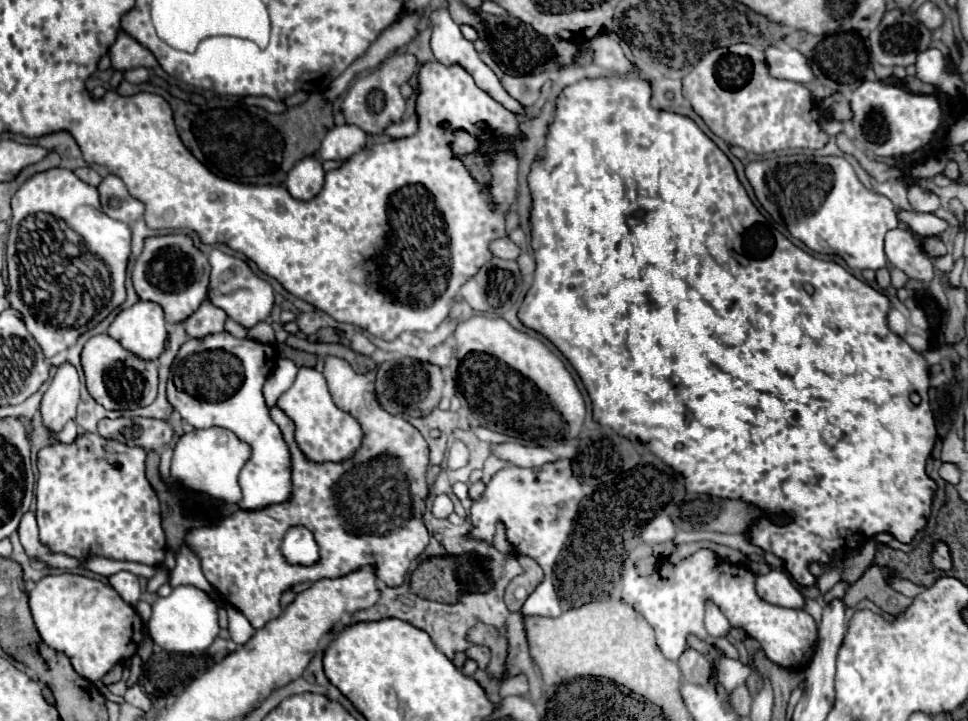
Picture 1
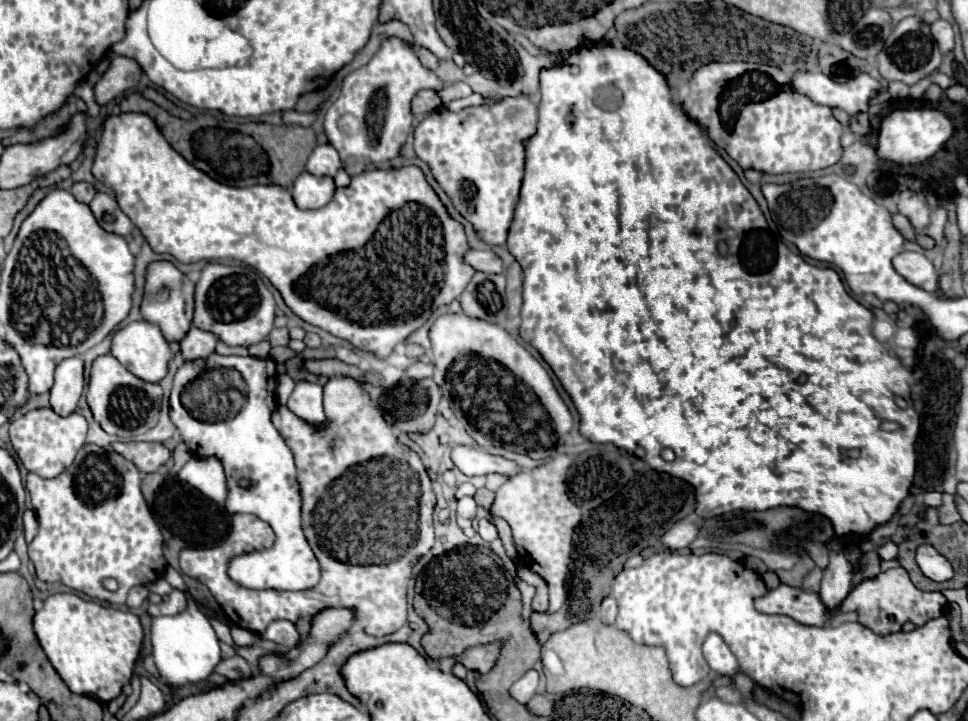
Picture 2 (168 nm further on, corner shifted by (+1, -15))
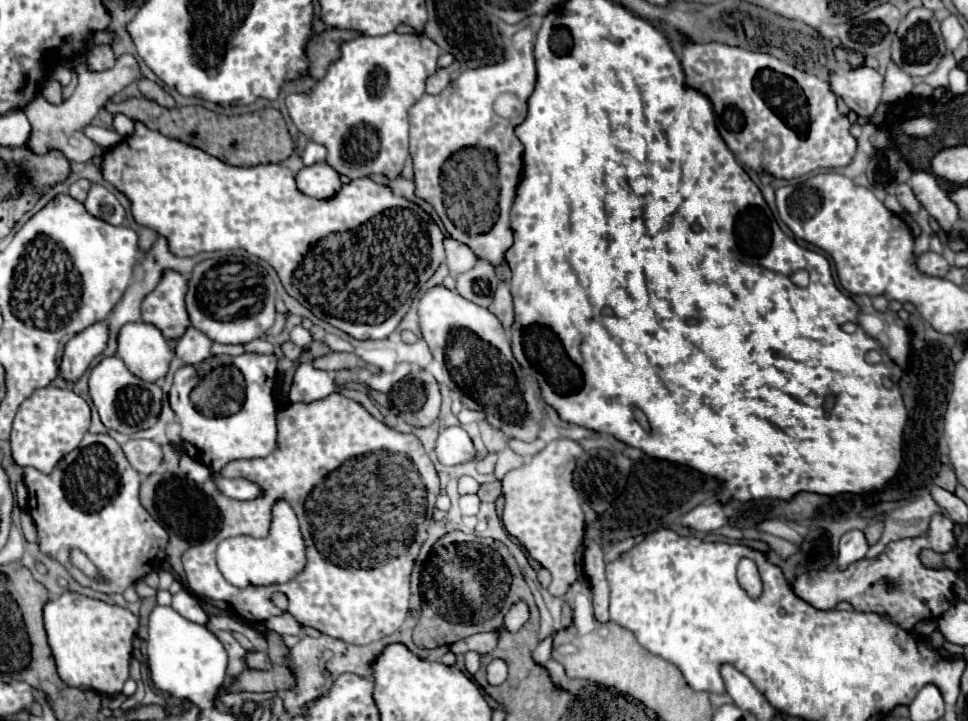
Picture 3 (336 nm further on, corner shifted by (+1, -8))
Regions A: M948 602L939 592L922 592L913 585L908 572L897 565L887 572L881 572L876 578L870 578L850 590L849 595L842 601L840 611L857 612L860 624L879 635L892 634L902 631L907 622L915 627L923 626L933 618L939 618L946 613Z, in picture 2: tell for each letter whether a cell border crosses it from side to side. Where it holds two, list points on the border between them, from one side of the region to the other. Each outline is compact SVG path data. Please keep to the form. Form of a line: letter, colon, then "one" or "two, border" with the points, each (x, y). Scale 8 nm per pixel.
A: one

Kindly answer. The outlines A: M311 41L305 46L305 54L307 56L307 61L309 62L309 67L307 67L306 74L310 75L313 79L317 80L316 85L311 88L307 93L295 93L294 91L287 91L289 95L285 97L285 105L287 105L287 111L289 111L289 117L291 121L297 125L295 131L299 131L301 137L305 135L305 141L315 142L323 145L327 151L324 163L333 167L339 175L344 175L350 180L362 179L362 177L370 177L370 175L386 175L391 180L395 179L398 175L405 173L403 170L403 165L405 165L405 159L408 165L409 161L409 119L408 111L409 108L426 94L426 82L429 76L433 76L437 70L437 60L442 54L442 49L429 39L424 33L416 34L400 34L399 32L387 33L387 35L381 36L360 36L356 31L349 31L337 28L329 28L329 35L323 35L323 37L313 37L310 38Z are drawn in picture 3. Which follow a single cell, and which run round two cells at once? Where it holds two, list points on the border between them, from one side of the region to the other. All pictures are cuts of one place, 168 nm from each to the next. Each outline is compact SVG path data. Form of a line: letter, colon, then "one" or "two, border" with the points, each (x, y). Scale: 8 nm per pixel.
A: two, border (359, 36), (345, 40), (338, 47), (338, 56), (326, 67), (322, 77), (319, 79)

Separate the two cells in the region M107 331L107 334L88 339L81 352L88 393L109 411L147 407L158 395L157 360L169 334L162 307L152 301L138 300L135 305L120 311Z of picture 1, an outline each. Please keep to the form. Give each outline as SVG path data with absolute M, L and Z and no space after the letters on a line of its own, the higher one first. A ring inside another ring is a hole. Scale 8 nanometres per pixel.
M138 300L135 305L120 311L107 331L107 335L116 339L130 353L145 361L157 362L167 344L169 325L165 321L165 313L160 305L152 301Z
M107 334L95 335L86 341L81 352L82 369L86 376L86 387L104 409L138 409L152 404L158 395L158 364L145 361L141 357L124 349L116 339Z

